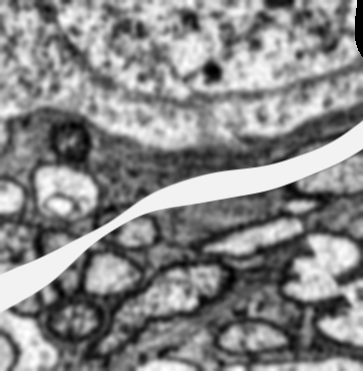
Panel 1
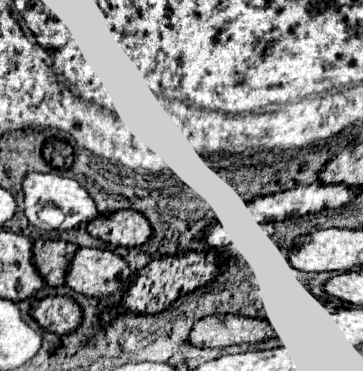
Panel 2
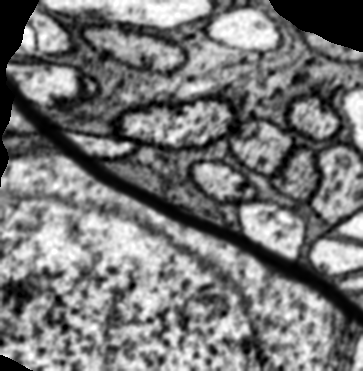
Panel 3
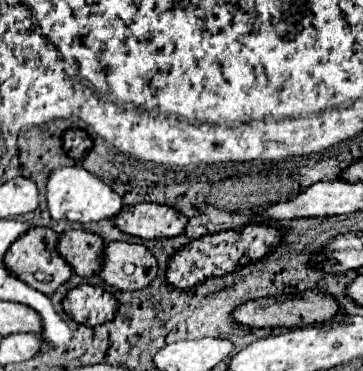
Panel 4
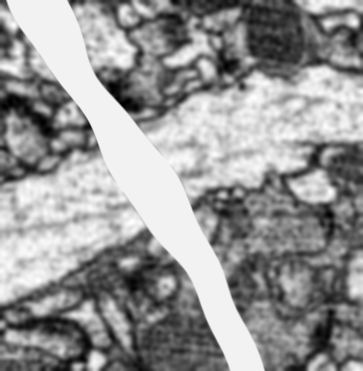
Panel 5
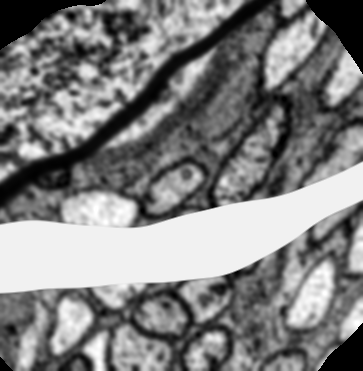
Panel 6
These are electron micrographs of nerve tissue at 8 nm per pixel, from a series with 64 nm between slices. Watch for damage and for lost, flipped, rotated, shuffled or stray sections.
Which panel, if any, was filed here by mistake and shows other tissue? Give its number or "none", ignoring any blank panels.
5

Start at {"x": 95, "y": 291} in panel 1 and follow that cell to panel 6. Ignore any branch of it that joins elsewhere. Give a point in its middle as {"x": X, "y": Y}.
{"x": 206, "y": 297}

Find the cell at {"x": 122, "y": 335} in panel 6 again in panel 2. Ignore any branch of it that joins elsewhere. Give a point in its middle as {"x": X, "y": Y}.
{"x": 6, "y": 269}

